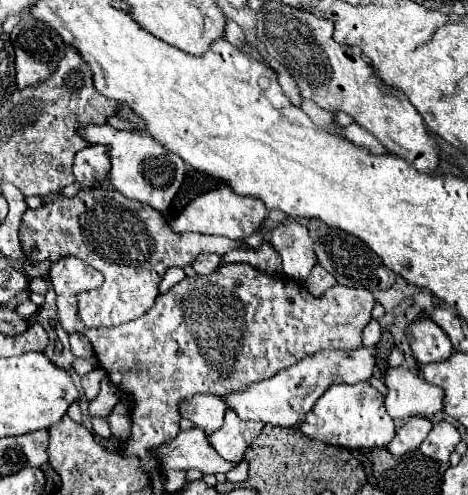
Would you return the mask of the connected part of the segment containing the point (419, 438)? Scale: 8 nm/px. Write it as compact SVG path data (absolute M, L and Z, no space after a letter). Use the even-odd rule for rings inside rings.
M410 417L398 431L396 437L388 443L388 451L394 455L404 455L420 447L420 443L426 439L428 431L432 429L430 419L426 417Z

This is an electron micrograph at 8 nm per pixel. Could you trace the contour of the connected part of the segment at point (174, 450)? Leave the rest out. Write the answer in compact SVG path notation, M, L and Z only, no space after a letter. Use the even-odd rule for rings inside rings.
M188 429L180 431L170 443L164 443L156 447L154 457L160 461L162 469L178 469L178 471L188 471L188 469L198 469L204 475L206 473L228 473L234 463L224 461L218 457L218 453L210 447L206 433L202 429Z

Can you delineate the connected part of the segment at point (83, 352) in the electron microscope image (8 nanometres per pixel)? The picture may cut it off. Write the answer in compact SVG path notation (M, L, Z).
M73 333L69 336L69 342L71 351L77 358L90 358L93 356L92 345L86 337Z

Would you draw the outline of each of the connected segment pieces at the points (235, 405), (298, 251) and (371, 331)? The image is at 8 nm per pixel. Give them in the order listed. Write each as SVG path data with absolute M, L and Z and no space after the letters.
M358 347L354 351L318 351L270 379L252 383L242 391L230 391L222 397L222 401L228 409L236 411L236 415L240 415L240 419L244 421L254 419L280 427L296 427L306 417L306 411L314 407L318 395L322 395L332 383L368 381L372 377L374 367L376 347Z
M284 221L278 223L274 229L262 229L264 243L272 245L274 251L282 259L282 271L298 281L304 283L312 271L312 267L318 263L314 253L314 239L308 233L308 227L298 221Z
M372 319L364 329L362 345L376 345L380 341L380 335L382 335L382 327L380 327L380 323L376 319Z

